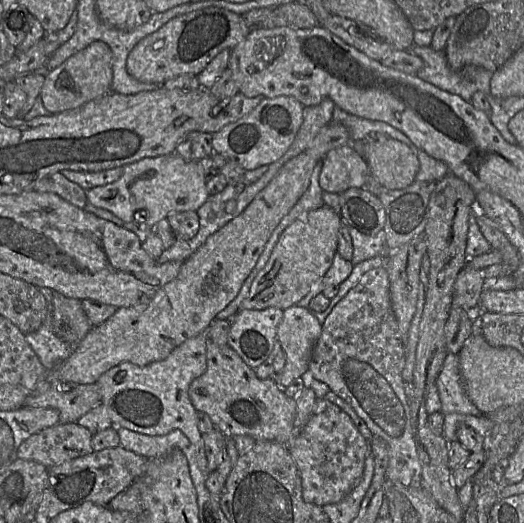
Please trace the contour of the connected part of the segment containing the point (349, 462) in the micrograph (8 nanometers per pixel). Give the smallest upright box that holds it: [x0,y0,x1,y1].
[287,398,369,507]

